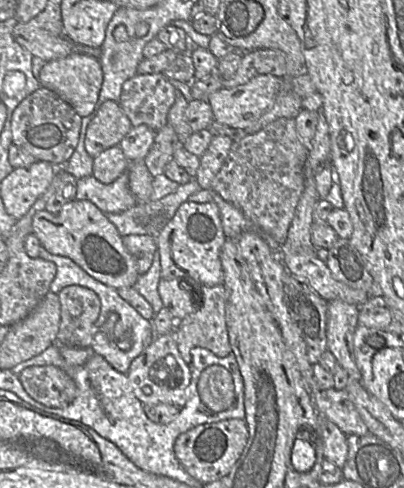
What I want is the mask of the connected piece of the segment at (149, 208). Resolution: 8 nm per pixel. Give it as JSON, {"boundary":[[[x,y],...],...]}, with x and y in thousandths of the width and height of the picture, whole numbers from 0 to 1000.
{"boundary":[[[475,365],[463,377],[446,379],[431,395],[396,410],[339,416],[304,434],[262,441],[300,484],[342,480],[386,486],[441,424],[495,389],[495,379]]]}

